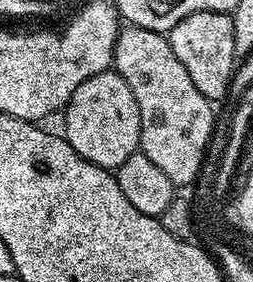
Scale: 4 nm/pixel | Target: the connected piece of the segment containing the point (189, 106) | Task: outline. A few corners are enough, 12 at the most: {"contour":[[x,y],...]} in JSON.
{"contour":[[125,26],[112,50],[140,114],[139,150],[195,184],[213,104],[167,34]]}

